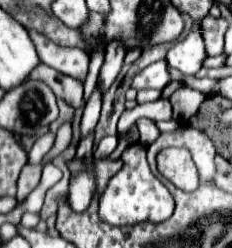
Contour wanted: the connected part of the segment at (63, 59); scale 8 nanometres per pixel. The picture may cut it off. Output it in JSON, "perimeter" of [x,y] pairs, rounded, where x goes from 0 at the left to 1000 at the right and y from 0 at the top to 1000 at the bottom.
{"perimeter":[[[129,125],[129,149],[147,157],[164,230],[181,238],[181,254],[216,262],[224,278],[302,302],[319,319],[371,319],[379,294],[379,246],[362,206],[319,206],[319,198],[276,198],[250,190],[233,173],[216,173],[216,157],[181,157],[181,141],[164,141],[155,125]]]}

